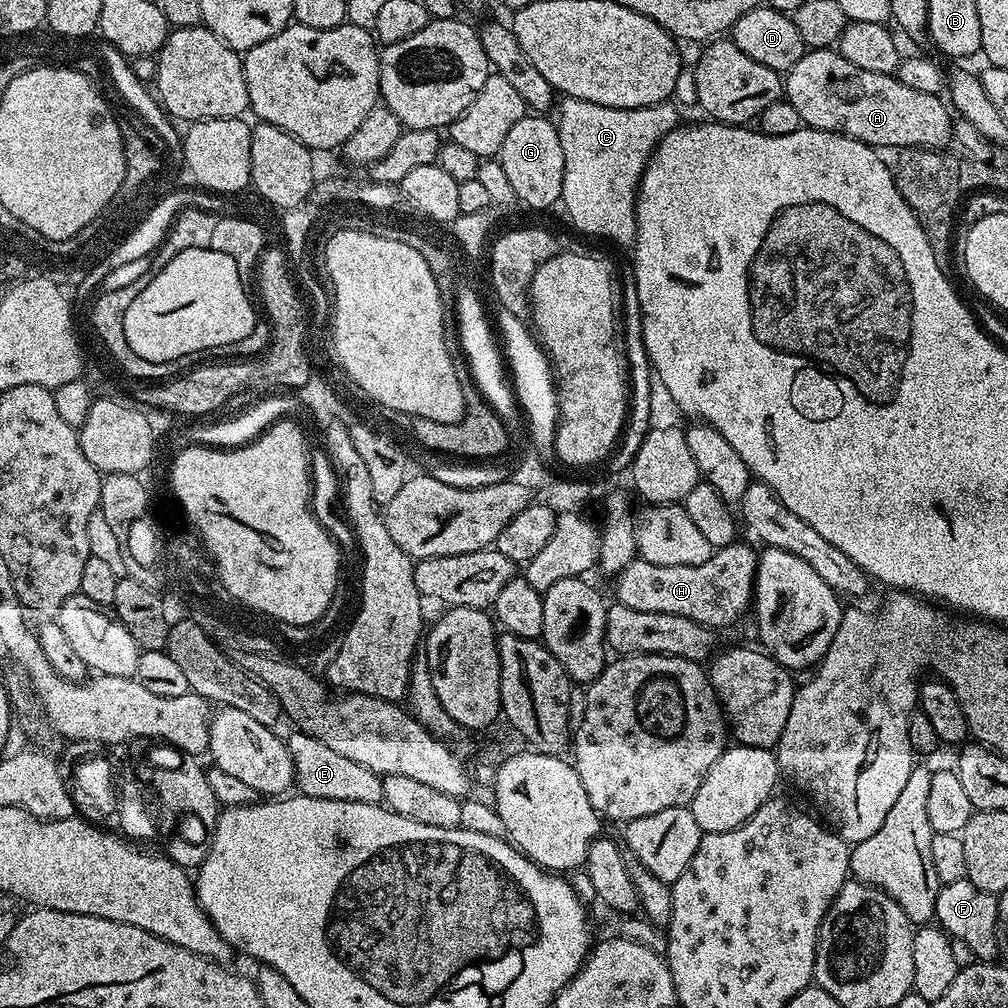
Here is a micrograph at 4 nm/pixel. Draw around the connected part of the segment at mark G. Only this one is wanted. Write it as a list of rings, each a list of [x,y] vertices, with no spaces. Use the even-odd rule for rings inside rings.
[[[525,114],[510,129],[510,134],[506,134],[506,142],[502,142],[498,157],[502,170],[506,170],[510,186],[514,186],[517,201],[528,208],[548,208],[551,204],[561,203],[564,177],[562,142],[560,131],[556,129],[555,123],[548,119],[544,114]]]

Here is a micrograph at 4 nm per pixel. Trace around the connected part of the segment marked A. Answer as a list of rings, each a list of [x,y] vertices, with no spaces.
[[[813,48],[805,51],[800,61],[783,77],[784,96],[798,110],[801,125],[823,132],[843,132],[863,144],[878,149],[882,146],[906,146],[907,148],[943,149],[954,136],[954,116],[949,105],[937,94],[922,94],[914,86],[906,86],[895,75],[874,74],[874,70],[862,70],[854,62],[846,62],[838,50]]]

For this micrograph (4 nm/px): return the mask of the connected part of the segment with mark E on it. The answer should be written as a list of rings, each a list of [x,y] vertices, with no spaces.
[[[296,730],[286,743],[292,755],[292,765],[296,771],[294,784],[299,795],[319,800],[363,804],[380,804],[383,801],[384,782],[382,776],[374,770],[367,769],[365,765],[330,750],[325,743],[304,731]]]

